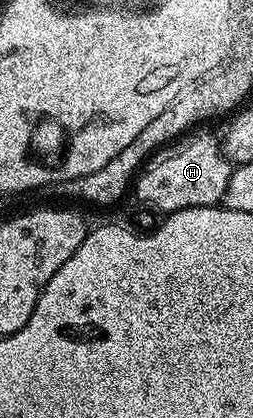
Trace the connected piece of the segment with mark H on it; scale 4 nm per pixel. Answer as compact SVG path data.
M199 132L188 133L156 150L143 163L133 182L133 194L135 190L144 207L168 215L185 208L218 206L222 203L225 188L231 179L232 163L224 154L218 137L195 133Z

